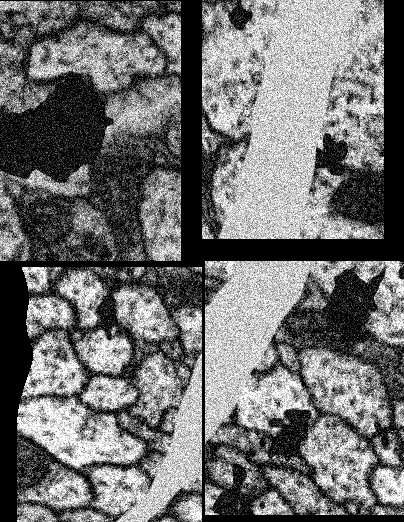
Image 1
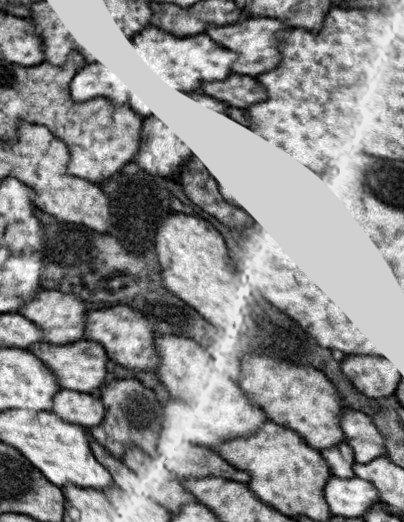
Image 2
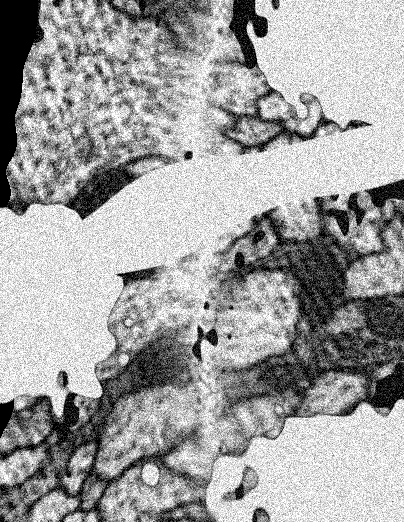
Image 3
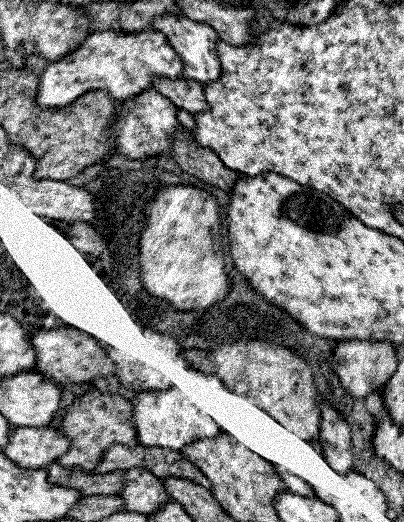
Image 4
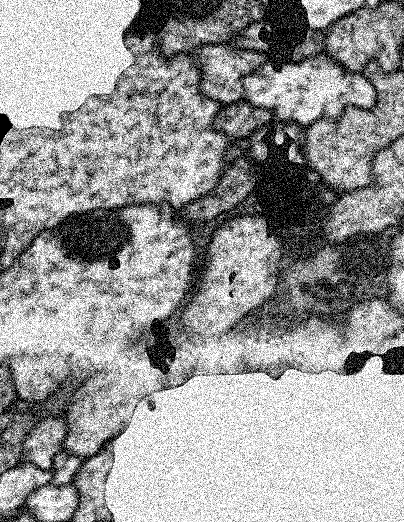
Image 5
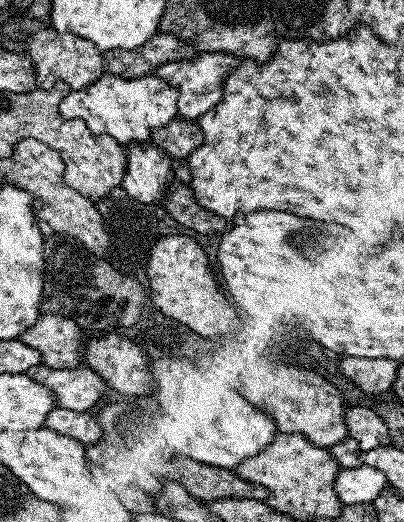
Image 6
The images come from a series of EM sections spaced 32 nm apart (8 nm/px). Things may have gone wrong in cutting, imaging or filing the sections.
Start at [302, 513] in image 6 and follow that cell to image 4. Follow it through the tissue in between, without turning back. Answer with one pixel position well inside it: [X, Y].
[243, 484]

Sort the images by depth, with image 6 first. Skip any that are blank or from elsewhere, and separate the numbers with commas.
6, 5, 2, 3, 1, 4

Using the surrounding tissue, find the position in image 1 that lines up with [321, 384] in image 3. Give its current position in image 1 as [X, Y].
[155, 302]

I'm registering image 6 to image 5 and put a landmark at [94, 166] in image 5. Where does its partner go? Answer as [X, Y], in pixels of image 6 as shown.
[346, 179]

